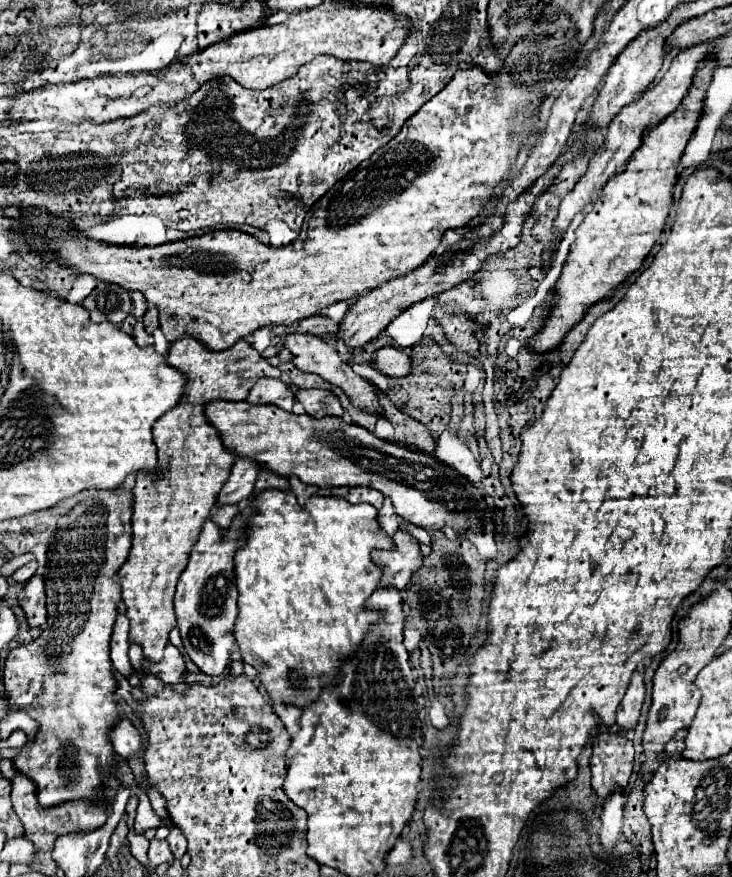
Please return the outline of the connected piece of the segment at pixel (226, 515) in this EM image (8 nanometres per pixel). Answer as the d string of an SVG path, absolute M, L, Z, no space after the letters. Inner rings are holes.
M234 504L234 506L222 506L222 508L216 508L214 514L212 514L212 522L216 522L218 528L224 528L228 530L230 524L232 524L232 518L240 512L240 504Z

